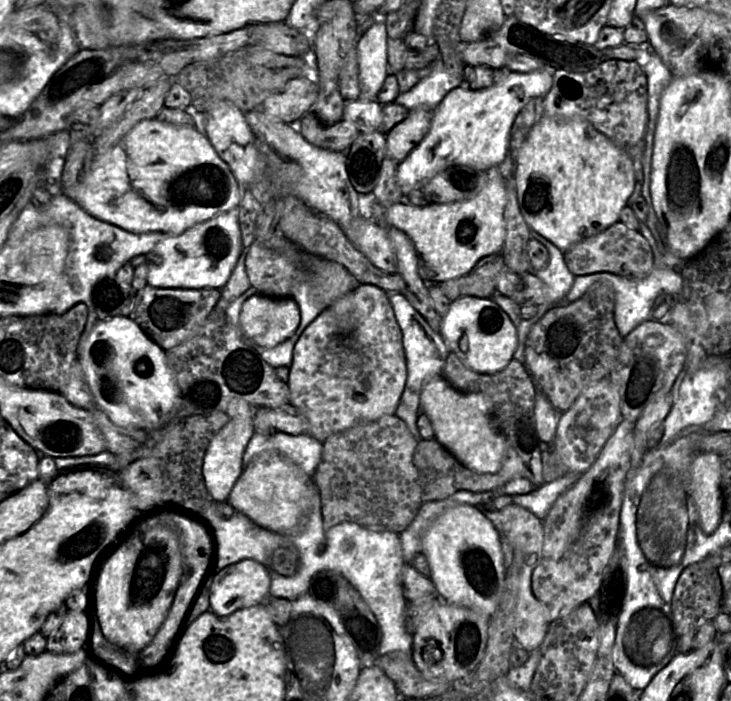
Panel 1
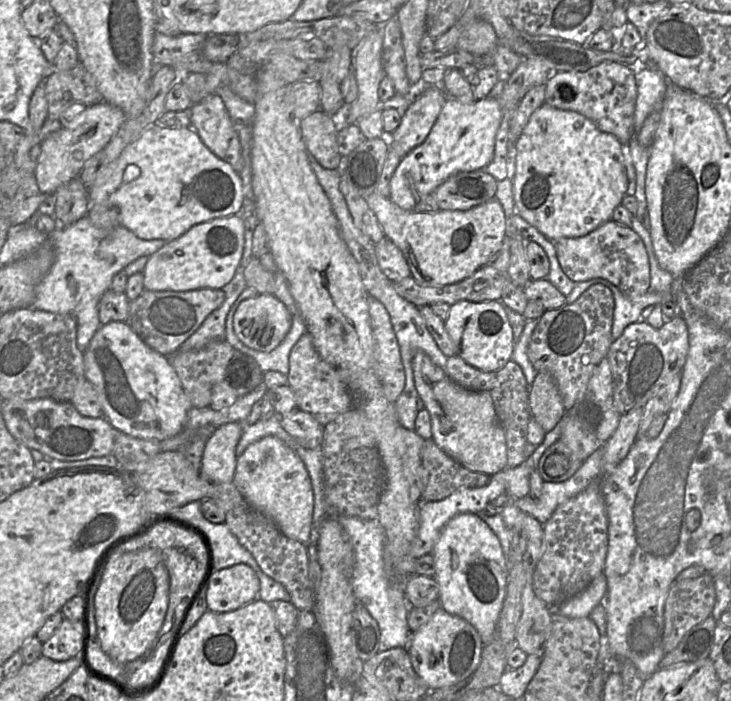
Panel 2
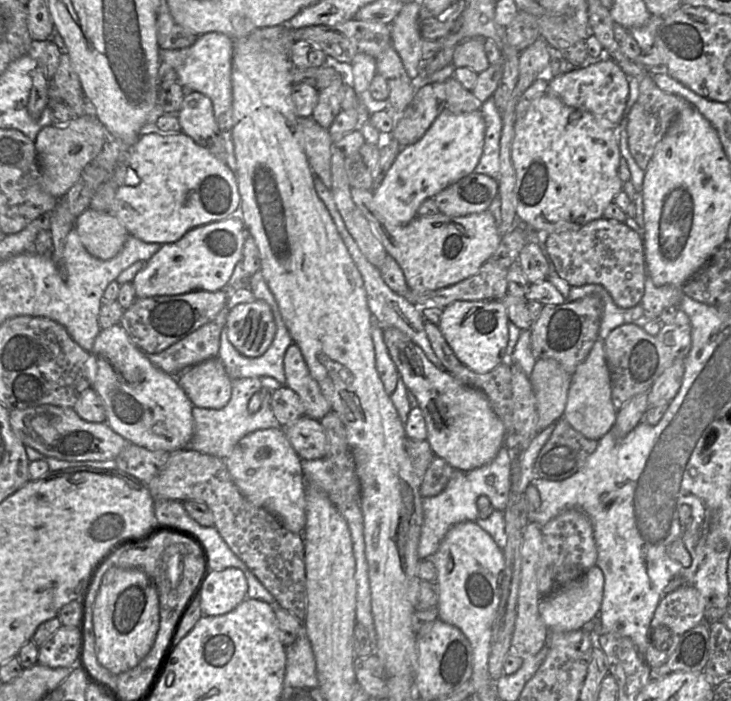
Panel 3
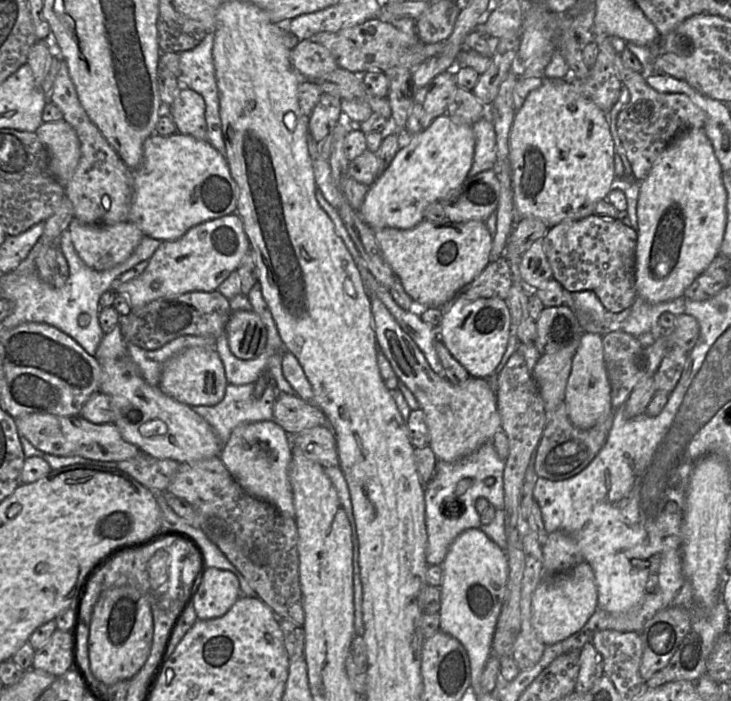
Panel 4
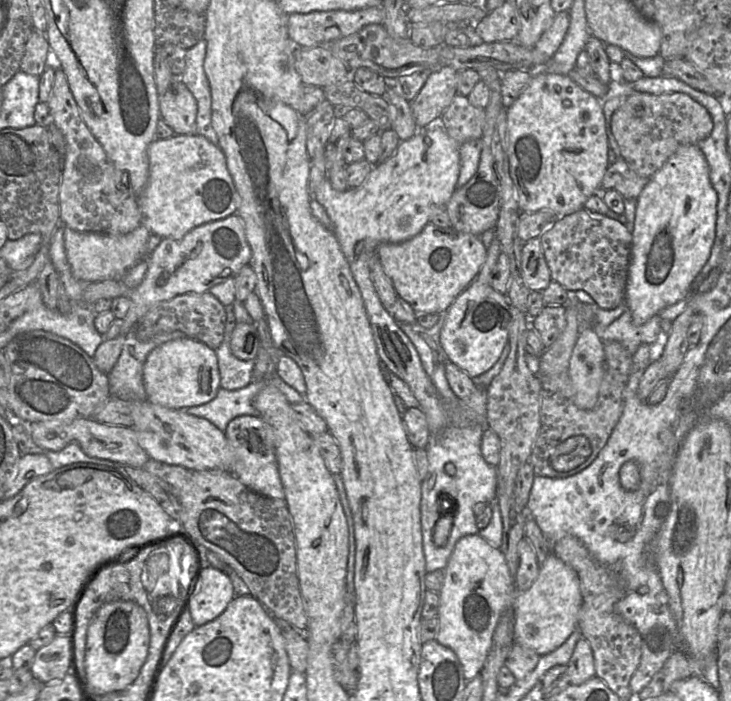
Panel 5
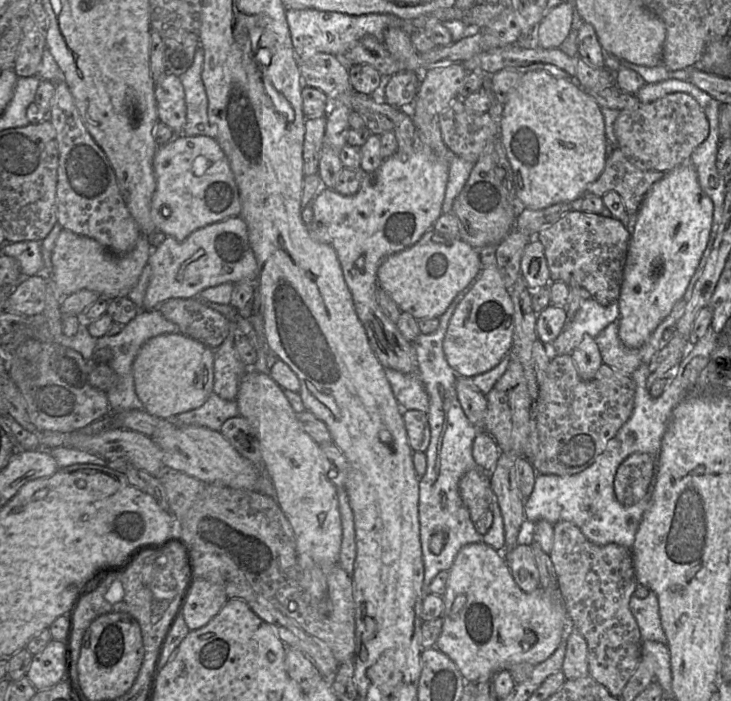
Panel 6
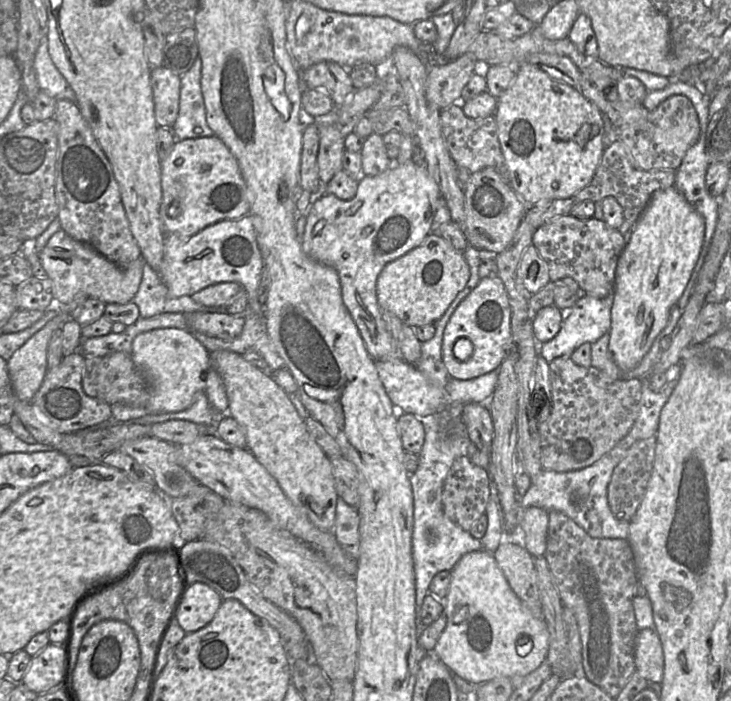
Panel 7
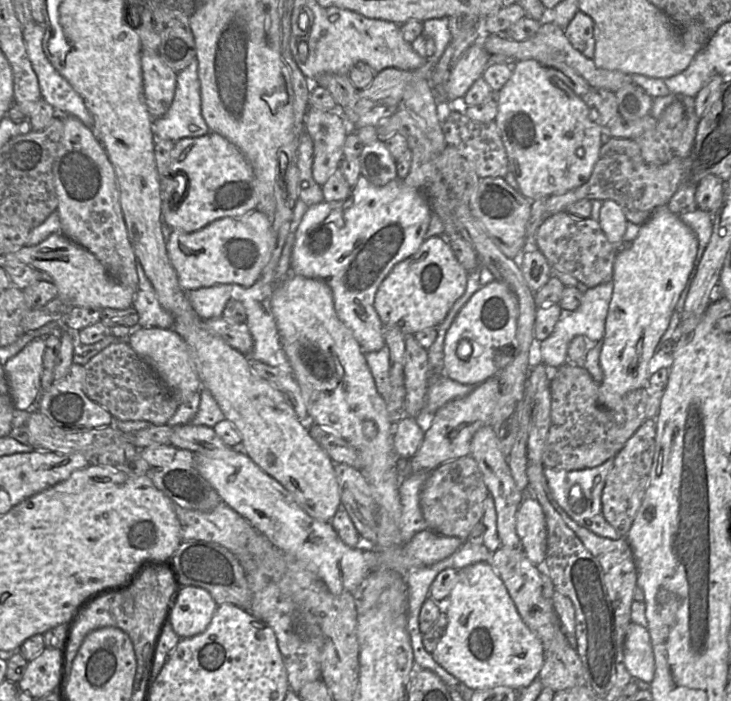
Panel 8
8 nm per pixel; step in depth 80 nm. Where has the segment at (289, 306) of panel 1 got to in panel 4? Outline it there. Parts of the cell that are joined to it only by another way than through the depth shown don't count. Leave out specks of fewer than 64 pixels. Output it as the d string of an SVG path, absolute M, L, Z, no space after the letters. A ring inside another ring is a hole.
M232 311L225 326L230 351L237 358L258 357L267 344L267 329L254 311Z

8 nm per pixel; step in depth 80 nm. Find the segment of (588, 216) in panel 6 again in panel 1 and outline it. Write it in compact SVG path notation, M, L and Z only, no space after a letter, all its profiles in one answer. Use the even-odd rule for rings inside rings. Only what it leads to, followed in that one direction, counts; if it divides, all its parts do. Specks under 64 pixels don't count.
M616 222L601 233L571 246L563 252L569 271L576 277L595 273L609 273L629 279L643 279L654 266L652 249L639 231Z

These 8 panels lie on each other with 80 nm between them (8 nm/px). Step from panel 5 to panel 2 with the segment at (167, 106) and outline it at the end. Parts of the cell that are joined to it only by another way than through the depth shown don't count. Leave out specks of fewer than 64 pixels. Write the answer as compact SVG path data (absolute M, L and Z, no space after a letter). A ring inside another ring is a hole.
M216 94L209 95L193 104L188 114L190 127L205 146L239 172L242 167L240 140L222 99Z

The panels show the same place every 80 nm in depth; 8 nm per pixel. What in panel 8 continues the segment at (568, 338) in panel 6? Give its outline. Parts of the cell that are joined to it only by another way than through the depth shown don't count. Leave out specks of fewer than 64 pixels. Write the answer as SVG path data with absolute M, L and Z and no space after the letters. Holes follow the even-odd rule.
M613 281L589 288L581 300L580 306L571 314L560 319L548 338L541 342L541 360L547 367L560 367L568 361L568 348L572 339L578 335L591 341L600 342L605 335L605 323L613 294Z

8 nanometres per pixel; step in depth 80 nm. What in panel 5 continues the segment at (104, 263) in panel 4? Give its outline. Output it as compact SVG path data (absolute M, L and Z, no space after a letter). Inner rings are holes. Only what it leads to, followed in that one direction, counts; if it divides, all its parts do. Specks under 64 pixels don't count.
M144 225L124 235L79 232L65 226L65 252L73 277L87 283L121 280L129 269L145 258L149 236L150 231Z

